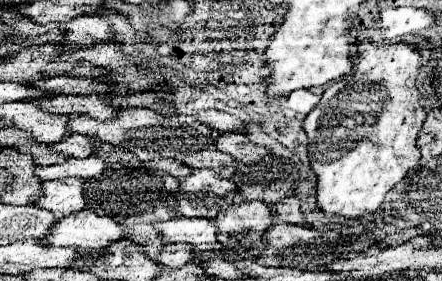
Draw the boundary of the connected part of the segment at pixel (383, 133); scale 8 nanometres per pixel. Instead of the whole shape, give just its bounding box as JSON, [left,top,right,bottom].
[302,43,426,219]

